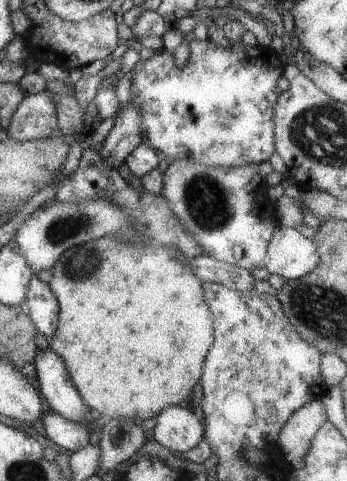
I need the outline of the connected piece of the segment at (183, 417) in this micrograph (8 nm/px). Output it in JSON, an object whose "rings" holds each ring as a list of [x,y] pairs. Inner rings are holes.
{"rings":[[[168,406],[155,417],[153,439],[175,455],[197,447],[203,440],[202,435],[201,421],[193,409]]]}

